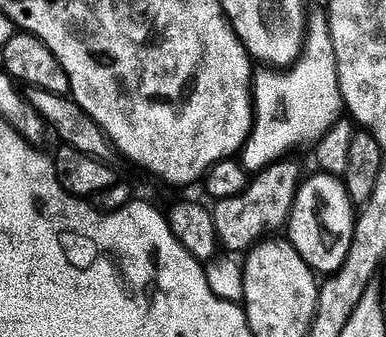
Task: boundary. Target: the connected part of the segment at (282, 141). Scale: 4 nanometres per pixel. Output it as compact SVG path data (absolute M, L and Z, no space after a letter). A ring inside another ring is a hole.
M315 58L310 59L307 64L315 64L315 68L299 68L295 76L283 70L283 80L275 80L275 76L263 76L263 80L253 80L255 123L251 125L247 145L241 153L244 168L262 170L269 167L280 158L286 157L290 153L287 151L298 140L320 141L344 115L337 66ZM319 64L323 64L323 68L319 68Z

